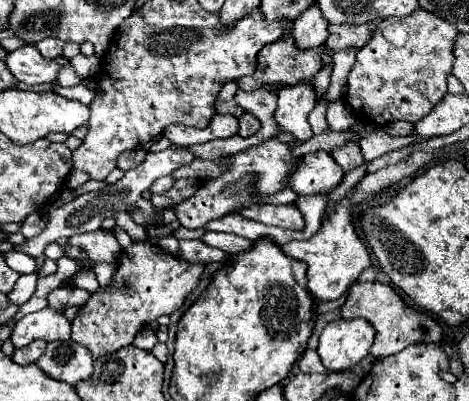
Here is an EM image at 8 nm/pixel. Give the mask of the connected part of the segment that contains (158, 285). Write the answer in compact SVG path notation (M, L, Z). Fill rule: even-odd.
M148 241L132 243L118 259L110 289L92 293L90 301L82 307L82 313L72 321L72 339L88 347L94 359L130 345L146 323L160 315L170 315L184 303L188 293L196 287L202 269L204 265L188 265Z

